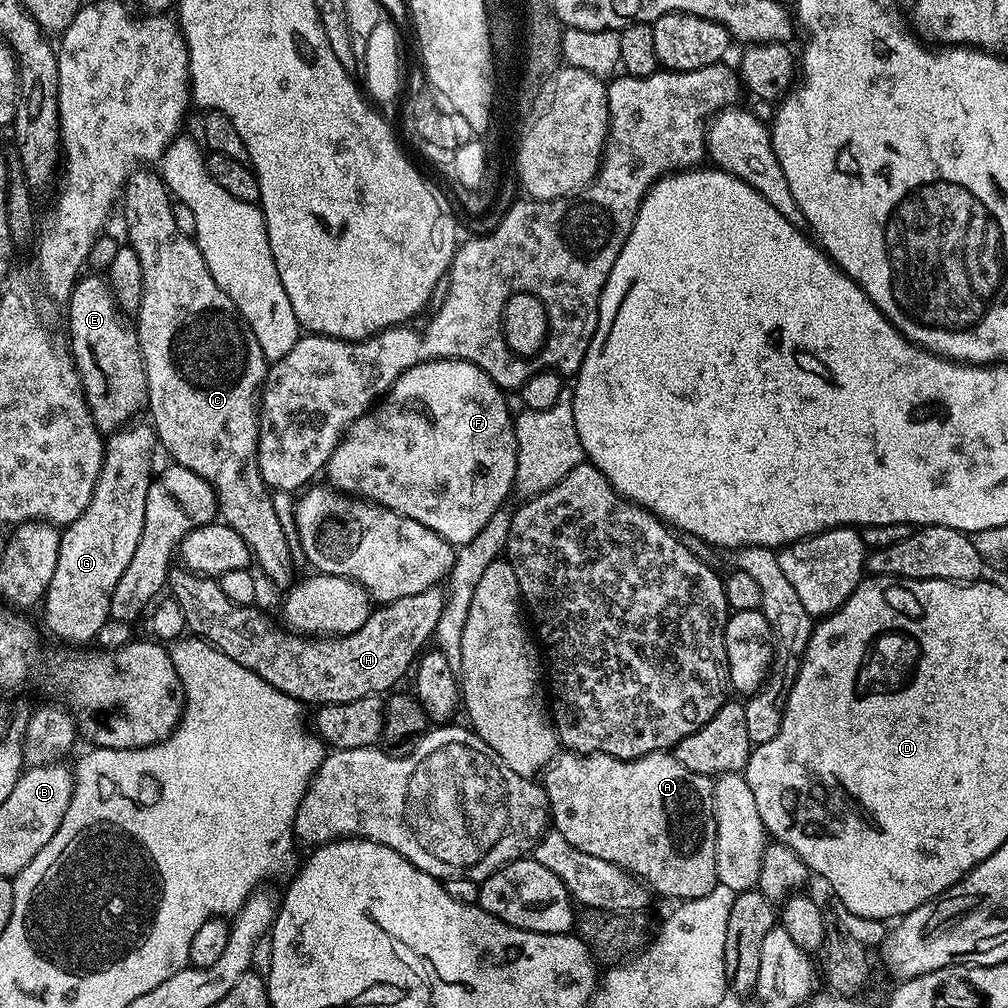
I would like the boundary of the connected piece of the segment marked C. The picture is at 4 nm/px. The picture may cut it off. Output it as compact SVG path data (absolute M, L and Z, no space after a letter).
M136 170L128 178L122 193L127 247L138 254L142 262L142 298L140 311L134 316L134 331L140 343L140 353L146 366L148 379L147 411L152 411L150 423L161 449L172 455L171 459L186 470L206 481L214 493L218 516L246 542L255 563L265 576L281 590L293 585L292 552L288 549L288 536L284 524L276 513L273 493L266 487L256 461L260 437L258 393L263 389L268 374L269 361L258 346L258 338L245 324L234 302L220 289L189 233L178 230L173 197L159 175L152 170Z

